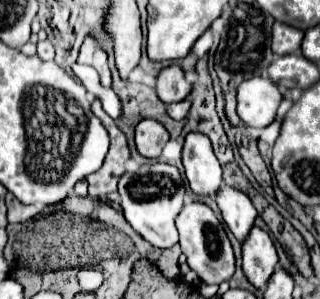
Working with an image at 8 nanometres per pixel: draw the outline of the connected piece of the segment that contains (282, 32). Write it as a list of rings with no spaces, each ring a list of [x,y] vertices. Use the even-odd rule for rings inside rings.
[[[275,22],[273,24],[273,40],[271,40],[271,50],[277,56],[285,56],[285,54],[293,54],[299,52],[301,48],[301,40],[303,40],[303,30],[297,30],[289,24],[283,22]]]

